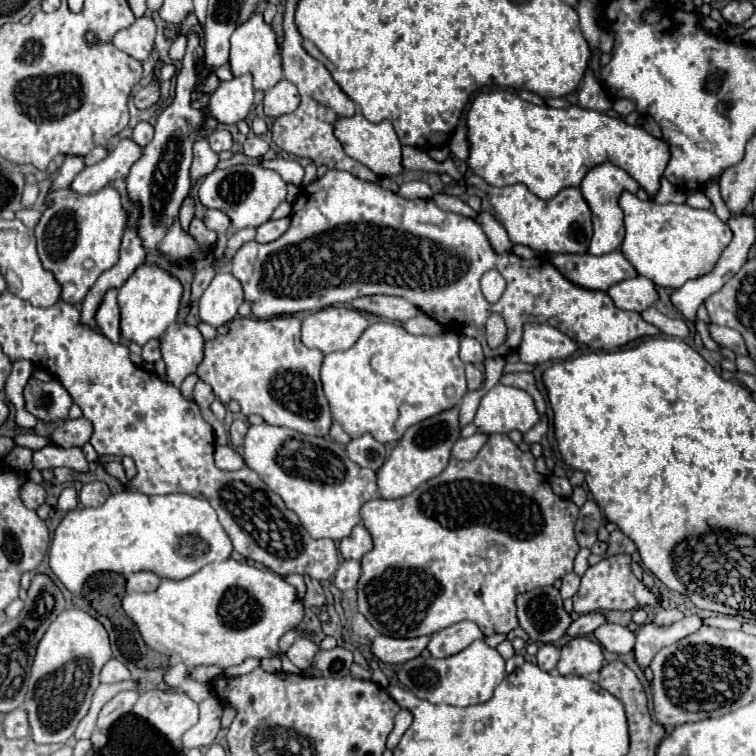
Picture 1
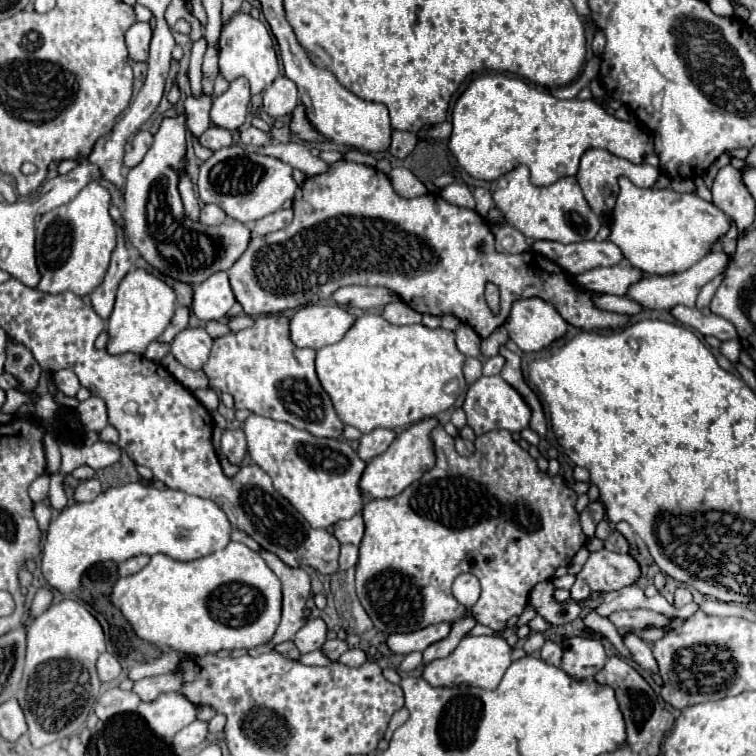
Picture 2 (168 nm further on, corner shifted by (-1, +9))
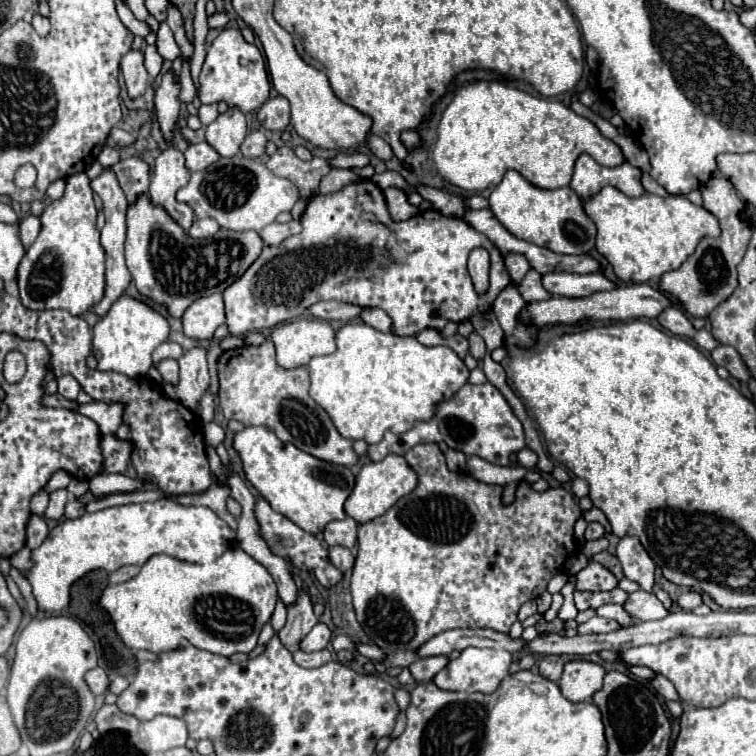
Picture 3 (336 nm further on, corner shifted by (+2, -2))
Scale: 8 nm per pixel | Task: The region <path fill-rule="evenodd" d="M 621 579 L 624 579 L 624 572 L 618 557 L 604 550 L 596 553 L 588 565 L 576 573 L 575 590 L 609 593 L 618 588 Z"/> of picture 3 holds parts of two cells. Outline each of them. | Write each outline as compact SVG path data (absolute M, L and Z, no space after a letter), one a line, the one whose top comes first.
M604 550L601 553L596 553L591 560L597 561L602 566L606 567L606 570L609 570L617 579L624 579L622 564L620 564L616 554L612 555L612 553L608 553L607 550Z
M589 560L588 565L576 573L575 590L578 591L609 593L618 588L618 584L619 579L594 560Z

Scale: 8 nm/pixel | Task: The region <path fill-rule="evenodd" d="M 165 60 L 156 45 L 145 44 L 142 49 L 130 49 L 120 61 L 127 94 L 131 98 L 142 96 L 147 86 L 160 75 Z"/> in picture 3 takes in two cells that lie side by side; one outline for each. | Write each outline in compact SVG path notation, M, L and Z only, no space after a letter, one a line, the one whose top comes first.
M145 44L142 48L144 66L146 71L149 73L151 80L155 80L158 75L160 75L160 70L162 69L165 60L162 58L160 53L158 53L158 48L156 45Z
M130 49L120 61L120 70L124 76L127 94L131 98L142 96L147 86L152 83L144 66L143 50Z

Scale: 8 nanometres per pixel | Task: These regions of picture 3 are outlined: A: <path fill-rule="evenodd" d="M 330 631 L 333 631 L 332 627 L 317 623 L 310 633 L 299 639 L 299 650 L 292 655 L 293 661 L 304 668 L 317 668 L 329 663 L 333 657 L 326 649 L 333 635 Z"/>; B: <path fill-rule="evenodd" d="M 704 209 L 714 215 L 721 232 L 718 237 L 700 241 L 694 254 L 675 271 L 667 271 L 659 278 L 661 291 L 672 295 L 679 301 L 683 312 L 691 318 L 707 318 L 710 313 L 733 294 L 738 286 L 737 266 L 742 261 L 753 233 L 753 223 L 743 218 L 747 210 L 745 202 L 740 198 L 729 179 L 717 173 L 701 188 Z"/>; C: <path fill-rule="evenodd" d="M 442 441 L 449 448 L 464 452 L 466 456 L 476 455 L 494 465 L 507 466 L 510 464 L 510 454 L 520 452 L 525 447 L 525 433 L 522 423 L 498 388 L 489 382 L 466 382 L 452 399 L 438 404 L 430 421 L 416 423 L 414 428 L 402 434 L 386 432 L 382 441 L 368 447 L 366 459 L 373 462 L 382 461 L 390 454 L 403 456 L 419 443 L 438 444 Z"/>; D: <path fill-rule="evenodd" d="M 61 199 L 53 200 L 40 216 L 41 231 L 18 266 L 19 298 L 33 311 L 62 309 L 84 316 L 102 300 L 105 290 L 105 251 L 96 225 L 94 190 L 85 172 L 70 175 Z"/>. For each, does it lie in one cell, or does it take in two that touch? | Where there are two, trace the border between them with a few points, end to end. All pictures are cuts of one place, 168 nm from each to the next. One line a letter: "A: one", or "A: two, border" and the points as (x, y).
A: two, border (325, 648), (313, 652), (299, 650)
B: one
C: one
D: one

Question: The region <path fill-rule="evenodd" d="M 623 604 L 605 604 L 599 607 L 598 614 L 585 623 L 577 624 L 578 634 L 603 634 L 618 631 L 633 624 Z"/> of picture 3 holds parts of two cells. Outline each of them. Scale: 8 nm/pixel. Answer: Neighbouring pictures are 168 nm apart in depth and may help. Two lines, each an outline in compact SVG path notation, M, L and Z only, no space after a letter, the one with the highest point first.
M605 604L599 607L599 617L615 619L623 627L631 627L634 623L628 612L623 608L623 604Z
M597 614L594 615L594 617L591 617L589 621L577 624L577 629L578 634L584 635L610 633L611 631L618 631L623 628L615 619L599 617L599 614Z

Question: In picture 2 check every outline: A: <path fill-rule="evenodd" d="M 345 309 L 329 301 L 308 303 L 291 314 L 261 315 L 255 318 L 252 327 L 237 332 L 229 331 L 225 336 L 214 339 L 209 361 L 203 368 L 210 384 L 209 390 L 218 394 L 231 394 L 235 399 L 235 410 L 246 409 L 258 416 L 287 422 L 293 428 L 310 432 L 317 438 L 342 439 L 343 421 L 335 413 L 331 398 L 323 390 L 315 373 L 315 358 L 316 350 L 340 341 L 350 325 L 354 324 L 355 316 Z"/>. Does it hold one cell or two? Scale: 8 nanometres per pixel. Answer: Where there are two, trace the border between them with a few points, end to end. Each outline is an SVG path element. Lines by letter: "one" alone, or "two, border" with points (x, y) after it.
A: two, border (289, 314), (288, 338), (290, 341), (298, 347), (311, 347), (315, 350)

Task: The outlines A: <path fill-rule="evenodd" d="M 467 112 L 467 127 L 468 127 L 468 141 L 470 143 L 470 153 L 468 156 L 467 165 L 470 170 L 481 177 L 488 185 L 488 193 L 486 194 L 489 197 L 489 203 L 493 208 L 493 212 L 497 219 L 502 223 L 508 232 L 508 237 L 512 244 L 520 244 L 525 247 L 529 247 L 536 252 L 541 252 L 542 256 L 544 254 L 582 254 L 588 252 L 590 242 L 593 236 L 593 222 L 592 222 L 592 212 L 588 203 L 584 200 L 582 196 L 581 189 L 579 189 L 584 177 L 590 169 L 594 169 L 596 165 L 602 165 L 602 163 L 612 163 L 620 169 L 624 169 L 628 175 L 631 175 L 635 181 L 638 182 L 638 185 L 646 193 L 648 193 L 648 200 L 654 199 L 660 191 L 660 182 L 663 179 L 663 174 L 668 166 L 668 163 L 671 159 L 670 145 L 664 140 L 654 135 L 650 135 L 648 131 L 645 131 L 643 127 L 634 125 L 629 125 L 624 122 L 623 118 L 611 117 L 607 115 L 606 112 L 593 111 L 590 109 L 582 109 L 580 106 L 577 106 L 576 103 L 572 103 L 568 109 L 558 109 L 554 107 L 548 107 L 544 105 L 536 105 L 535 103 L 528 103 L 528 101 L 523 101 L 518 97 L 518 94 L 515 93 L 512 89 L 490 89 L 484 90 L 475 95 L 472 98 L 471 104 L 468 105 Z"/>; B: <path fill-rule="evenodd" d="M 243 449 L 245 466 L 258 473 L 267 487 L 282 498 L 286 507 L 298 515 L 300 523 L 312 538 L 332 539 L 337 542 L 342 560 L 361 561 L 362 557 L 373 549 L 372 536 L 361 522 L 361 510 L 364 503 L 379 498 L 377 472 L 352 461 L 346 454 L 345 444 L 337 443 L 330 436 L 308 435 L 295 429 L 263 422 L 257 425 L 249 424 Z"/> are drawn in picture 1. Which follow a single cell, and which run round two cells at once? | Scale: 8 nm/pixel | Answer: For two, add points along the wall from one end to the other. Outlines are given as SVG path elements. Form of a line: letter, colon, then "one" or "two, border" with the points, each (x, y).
A: two, border (491, 186), (498, 187), (520, 182), (544, 200), (551, 198), (566, 186), (578, 188)
B: two, border (360, 522), (349, 533), (337, 542)

